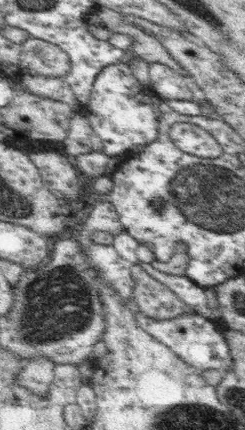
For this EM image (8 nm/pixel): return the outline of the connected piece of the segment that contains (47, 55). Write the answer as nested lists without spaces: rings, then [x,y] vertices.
[[[34,37],[21,43],[17,70],[32,75],[64,78],[71,67],[68,54],[60,47]]]

